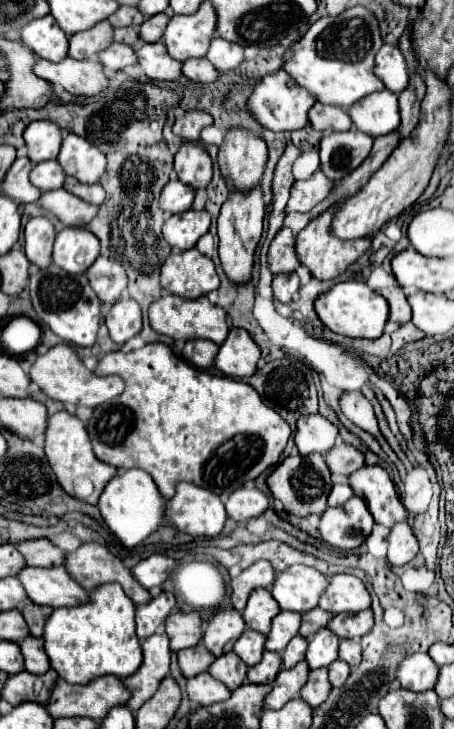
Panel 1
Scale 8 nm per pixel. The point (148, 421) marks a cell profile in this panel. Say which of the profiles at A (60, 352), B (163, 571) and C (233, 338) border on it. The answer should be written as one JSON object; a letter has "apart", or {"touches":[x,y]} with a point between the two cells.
{"A":{"touches":[106,375]},"B":"apart","C":{"touches":[235,378]}}

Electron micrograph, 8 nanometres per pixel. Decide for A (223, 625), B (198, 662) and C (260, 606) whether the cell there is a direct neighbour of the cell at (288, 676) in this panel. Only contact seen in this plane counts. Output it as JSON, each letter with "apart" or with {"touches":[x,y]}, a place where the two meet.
{"A":"apart","B":"apart","C":"apart"}

